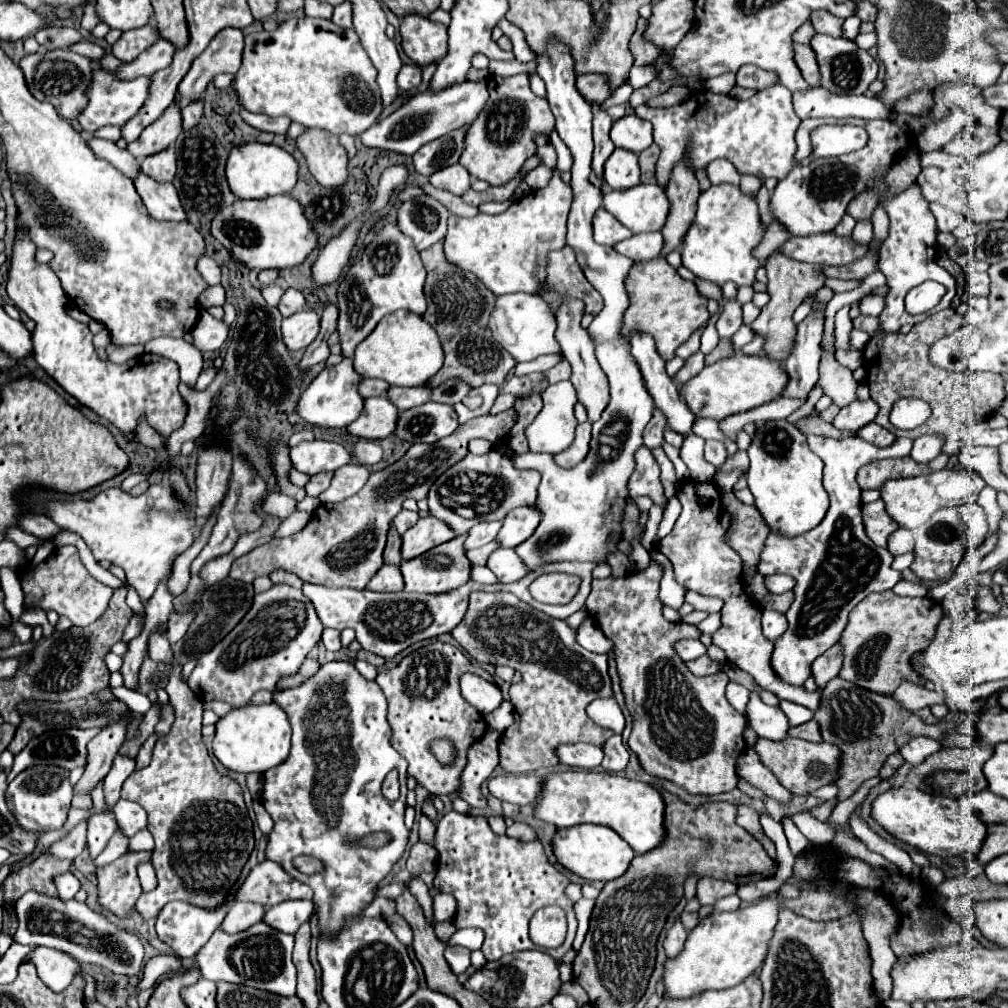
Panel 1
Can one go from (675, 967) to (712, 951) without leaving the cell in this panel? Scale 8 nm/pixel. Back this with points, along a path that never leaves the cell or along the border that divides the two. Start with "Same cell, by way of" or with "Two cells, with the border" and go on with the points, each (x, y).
Same cell, by way of (693, 961)

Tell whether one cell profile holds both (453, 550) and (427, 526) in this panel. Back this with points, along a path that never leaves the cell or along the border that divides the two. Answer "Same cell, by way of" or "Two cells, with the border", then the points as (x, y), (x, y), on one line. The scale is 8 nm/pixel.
Two cells, with the border (402, 561), (418, 558), (421, 554), (431, 550), (431, 548), (456, 538), (456, 535)

